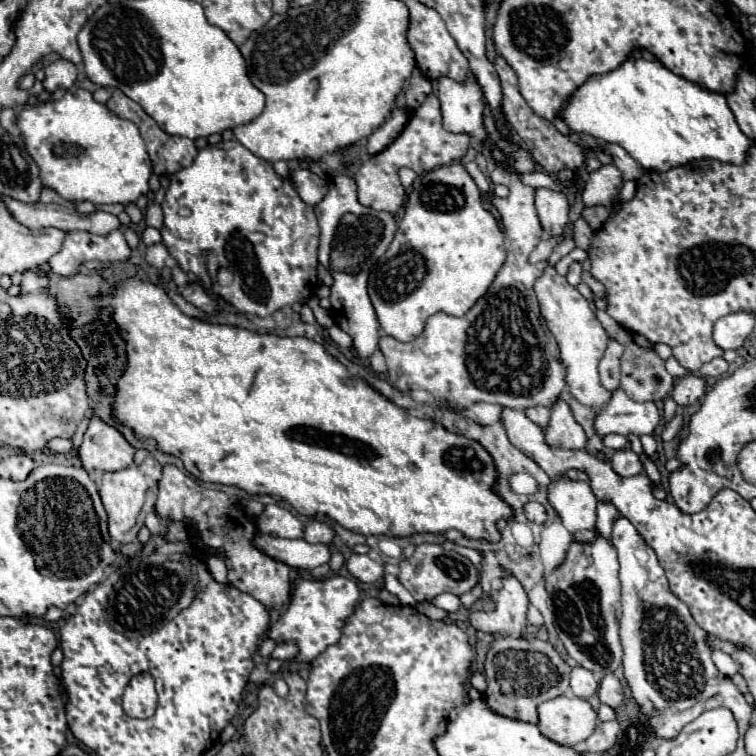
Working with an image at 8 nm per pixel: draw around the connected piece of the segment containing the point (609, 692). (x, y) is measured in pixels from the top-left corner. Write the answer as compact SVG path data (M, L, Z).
M606 674L606 676L602 678L602 682L600 682L598 694L600 694L602 704L608 704L608 706L612 706L612 708L618 708L620 702L624 700L622 682L620 682L614 674Z

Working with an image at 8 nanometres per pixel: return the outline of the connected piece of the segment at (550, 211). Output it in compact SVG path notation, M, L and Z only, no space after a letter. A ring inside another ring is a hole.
M546 188L536 190L536 210L542 230L548 236L560 236L568 224L568 202L562 192L550 192Z

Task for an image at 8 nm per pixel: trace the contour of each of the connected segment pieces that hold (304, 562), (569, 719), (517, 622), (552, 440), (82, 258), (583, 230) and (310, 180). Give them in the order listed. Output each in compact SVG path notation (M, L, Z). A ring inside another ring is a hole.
M258 532L252 544L270 558L288 564L290 568L312 570L330 560L330 550L326 544L308 544L302 538L284 540L284 538L270 538L268 534Z
M558 696L538 706L540 732L558 742L570 744L572 748L584 742L598 726L598 714L584 698Z
M506 576L502 582L504 582L504 588L494 594L496 608L492 612L472 612L470 624L480 632L490 634L492 638L496 636L524 638L528 596L516 578Z
M558 400L552 408L550 424L546 428L546 442L550 446L560 446L568 450L580 450L586 446L586 434L582 426L574 420L570 406L564 400Z
M112 230L106 236L90 232L66 232L64 244L58 254L48 260L48 266L58 276L76 276L80 266L90 260L128 260L130 248L122 230Z
M580 220L580 222L576 222L574 224L574 242L576 242L576 246L578 248L582 248L582 250L588 250L590 248L590 236L592 236L592 230L586 226L586 222L584 220ZM582 224L584 226L582 226Z
M308 168L294 170L290 178L292 178L292 184L294 184L298 196L310 206L318 204L318 200L322 200L322 196L326 194L324 192L324 180L316 174L312 174Z

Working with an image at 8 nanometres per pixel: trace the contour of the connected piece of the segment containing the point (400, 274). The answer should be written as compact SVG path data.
M456 162L440 166L418 176L408 196L406 214L398 224L394 240L378 258L374 270L368 276L368 296L376 310L382 332L400 342L410 342L422 334L428 316L436 312L464 316L476 304L476 300L486 294L504 260L504 234L496 218L482 206L480 190L462 164Z

